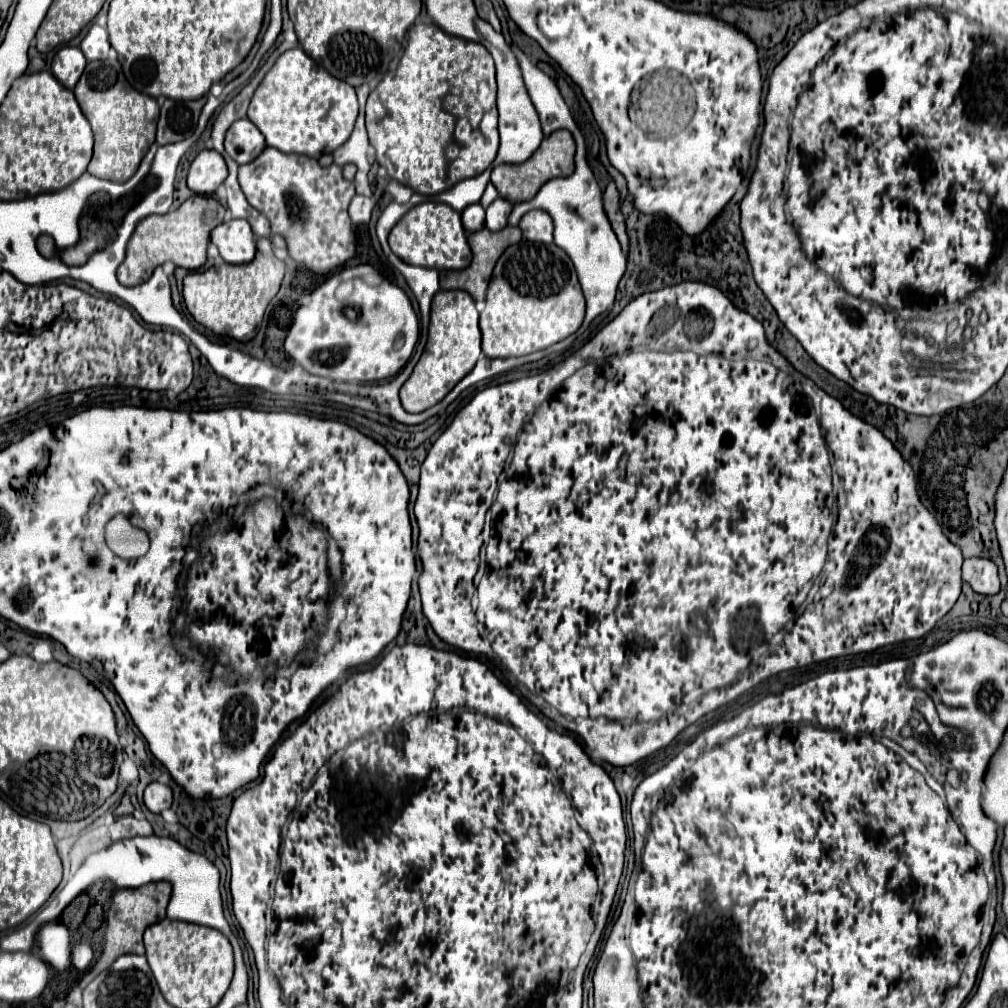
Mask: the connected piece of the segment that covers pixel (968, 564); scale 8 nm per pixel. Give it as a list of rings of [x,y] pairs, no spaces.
[[[968,558],[962,566],[962,578],[968,582],[978,594],[996,594],[1000,590],[998,566],[990,558]]]

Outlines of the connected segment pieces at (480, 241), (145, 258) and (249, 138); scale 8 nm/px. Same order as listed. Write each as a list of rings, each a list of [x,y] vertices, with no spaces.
[[[506,226],[506,228],[500,230],[500,232],[492,232],[492,230],[488,230],[488,228],[478,230],[478,232],[472,232],[472,234],[468,236],[468,244],[470,244],[472,254],[474,254],[470,266],[468,266],[466,270],[440,272],[440,286],[446,288],[446,290],[452,290],[452,288],[456,288],[456,290],[466,290],[466,292],[474,298],[476,306],[482,310],[482,306],[484,306],[484,296],[486,296],[486,288],[488,288],[488,282],[490,282],[490,276],[492,276],[492,270],[494,270],[496,260],[500,258],[500,254],[502,254],[510,244],[520,242],[520,238],[522,238],[522,232],[520,232],[520,228],[516,228],[516,226]]]
[[[192,196],[180,208],[162,214],[148,216],[136,224],[132,238],[128,240],[126,258],[118,268],[118,282],[124,286],[138,286],[146,282],[154,268],[164,262],[174,262],[180,268],[196,270],[206,262],[206,246],[210,242],[210,230],[222,224],[224,208],[220,202],[208,196]]]
[[[246,118],[236,120],[228,132],[226,132],[226,140],[224,140],[226,152],[228,156],[238,162],[238,164],[246,164],[250,160],[254,160],[264,148],[264,136],[262,132],[258,132],[258,128],[254,128],[254,124]]]

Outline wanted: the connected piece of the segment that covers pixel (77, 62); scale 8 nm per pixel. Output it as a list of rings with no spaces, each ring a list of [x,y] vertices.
[[[64,46],[56,52],[54,60],[52,60],[52,74],[60,80],[60,84],[64,84],[66,88],[74,88],[78,78],[82,76],[86,66],[86,58],[80,52],[80,48],[74,46]]]

